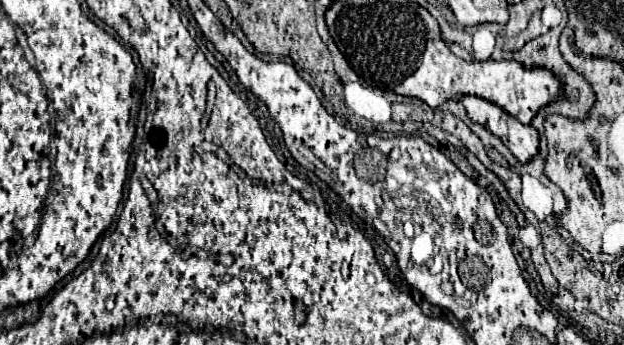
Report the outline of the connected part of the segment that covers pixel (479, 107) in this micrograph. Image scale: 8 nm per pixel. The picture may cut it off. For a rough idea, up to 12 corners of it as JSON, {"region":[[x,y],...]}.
{"region":[[465,95],[471,121],[485,125],[517,161],[537,155],[539,133],[495,103]]}

